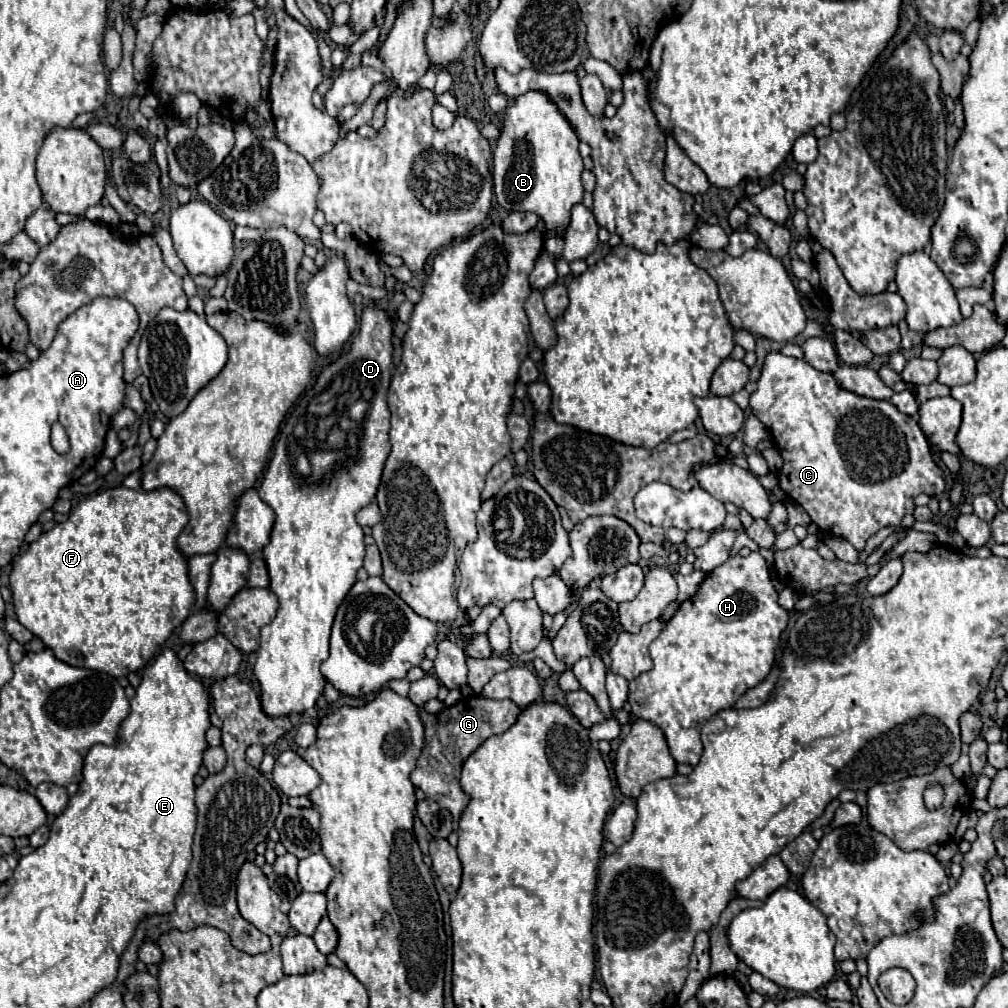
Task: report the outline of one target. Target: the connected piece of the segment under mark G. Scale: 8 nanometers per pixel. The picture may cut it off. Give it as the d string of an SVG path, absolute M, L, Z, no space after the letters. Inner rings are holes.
M469 695L457 701L453 707L441 711L439 715L431 715L421 711L421 719L425 723L425 739L427 749L423 751L421 759L417 761L415 771L411 773L411 781L415 787L421 787L425 795L437 801L443 809L453 813L453 819L459 821L461 813L465 811L465 793L459 787L459 773L463 761L489 737L507 731L517 721L519 709L513 701L493 701L479 695ZM437 739L437 745L433 743Z

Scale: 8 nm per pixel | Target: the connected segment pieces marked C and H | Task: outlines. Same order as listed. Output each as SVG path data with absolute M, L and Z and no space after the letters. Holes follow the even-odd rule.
M771 351L767 357L765 357L765 365L763 365L763 371L761 371L761 377L757 381L757 391L751 395L749 399L749 407L751 407L751 413L771 431L771 437L773 437L773 443L777 447L777 451L781 453L783 457L783 469L781 469L781 475L779 475L779 485L781 489L787 493L787 497L791 497L795 503L799 503L809 515L811 519L827 533L835 535L835 537L843 537L847 539L857 551L863 551L865 547L865 541L869 537L873 537L881 527L887 527L887 525L895 525L897 531L901 529L899 523L903 519L903 515L907 513L913 513L913 499L921 493L927 493L931 497L943 493L945 489L945 479L943 479L943 471L937 467L937 463L933 461L931 457L931 447L929 447L929 441L927 437L921 433L917 421L905 413L901 413L891 401L877 401L877 399L869 399L869 397L861 397L861 395L855 395L855 393L849 393L847 389L841 389L835 381L835 377L831 373L819 373L815 371L811 365L807 365L803 359L795 359L795 357L787 357L783 353L777 353L777 351ZM879 453L881 457L887 461L887 463L879 463Z
M753 551L747 557L729 557L729 561L703 579L699 591L691 599L679 605L675 615L665 623L661 635L651 643L649 651L653 657L653 669L641 673L629 683L629 703L639 719L653 721L663 729L669 751L677 763L689 763L695 767L703 753L701 727L705 721L717 711L731 707L747 689L759 685L769 675L779 637L789 619L787 611L777 603L777 597L779 593L769 579L767 563L759 553ZM639 697L645 699L645 705L637 703Z

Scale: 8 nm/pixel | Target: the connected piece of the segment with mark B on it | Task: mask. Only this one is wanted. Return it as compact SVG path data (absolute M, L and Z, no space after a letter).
M529 91L513 101L513 105L505 111L501 137L497 141L497 149L493 153L493 187L497 195L497 203L507 211L535 211L545 221L545 233L559 231L567 227L569 211L575 203L583 199L583 159L579 155L579 137L575 129L565 121L565 115L557 109L557 103L549 99L547 93Z

